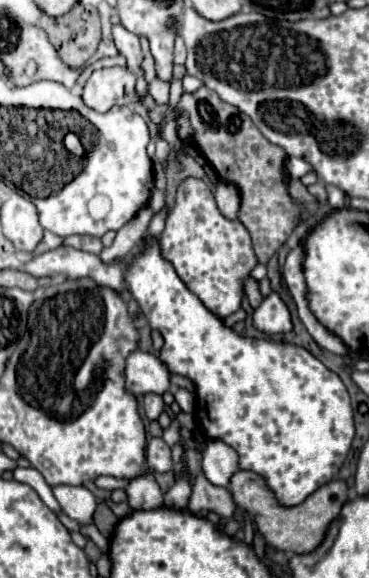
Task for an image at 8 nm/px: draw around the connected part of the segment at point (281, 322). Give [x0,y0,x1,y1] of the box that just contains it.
[252,291,292,333]

